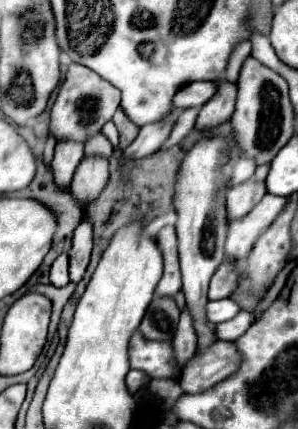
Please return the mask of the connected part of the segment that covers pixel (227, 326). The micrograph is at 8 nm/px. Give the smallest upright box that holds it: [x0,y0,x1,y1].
[217,311,253,339]

